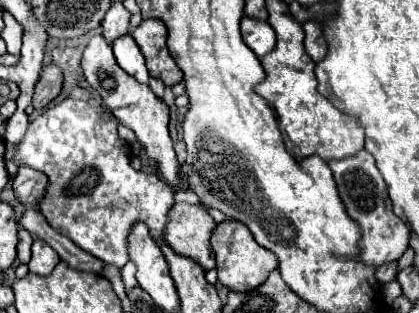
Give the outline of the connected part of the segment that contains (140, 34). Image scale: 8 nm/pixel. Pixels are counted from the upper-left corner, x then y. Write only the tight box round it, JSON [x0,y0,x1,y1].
[130,19,182,87]

